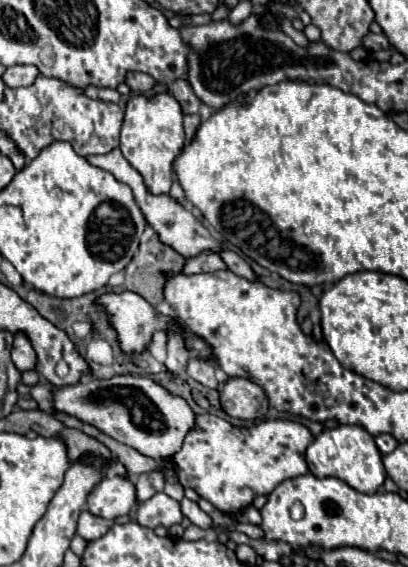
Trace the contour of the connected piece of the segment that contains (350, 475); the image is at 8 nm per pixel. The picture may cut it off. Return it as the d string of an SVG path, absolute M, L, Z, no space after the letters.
M338 426L332 430L324 430L316 440L308 446L306 450L306 464L308 470L316 478L338 478L346 482L350 488L364 492L364 494L374 494L386 480L386 470L382 466L380 450L376 448L376 442L364 428L360 426Z

